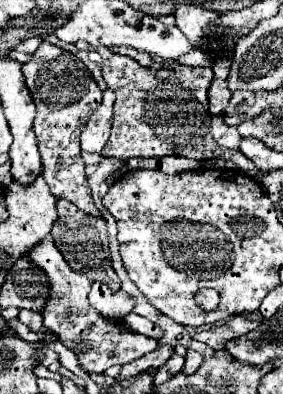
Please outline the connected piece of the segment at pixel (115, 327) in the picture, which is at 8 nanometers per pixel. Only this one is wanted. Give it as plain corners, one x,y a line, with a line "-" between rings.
47,235
47,239
43,239
37,247
33,247
33,251
29,251
27,257
33,263
37,261
51,281
49,301
47,301
47,307
43,309
43,325
47,331
57,331
59,341
77,355
79,365
83,367
85,373
91,373
91,375
103,373
107,367
117,363
123,365
127,363
127,357
141,357
159,345
155,339
145,337
141,333
125,331
119,321
113,323
109,319
103,319
97,311
93,311
93,307
87,301
91,281
67,265
63,255
55,247
51,235

